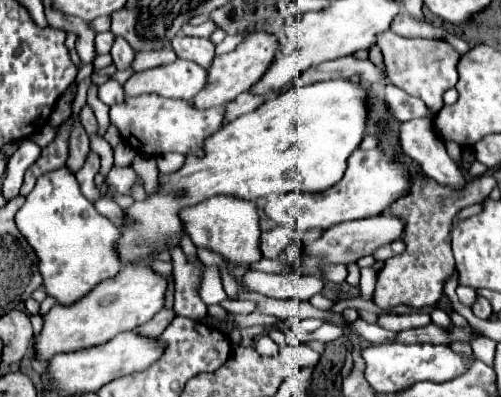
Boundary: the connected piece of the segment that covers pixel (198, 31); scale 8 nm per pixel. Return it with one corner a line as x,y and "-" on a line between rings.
208,19
208,21
204,21
204,23
198,25
198,27
184,25
184,27
182,27
182,33
184,33
184,35
190,35
190,37
210,37
216,29
218,29
218,27
214,27
214,21

